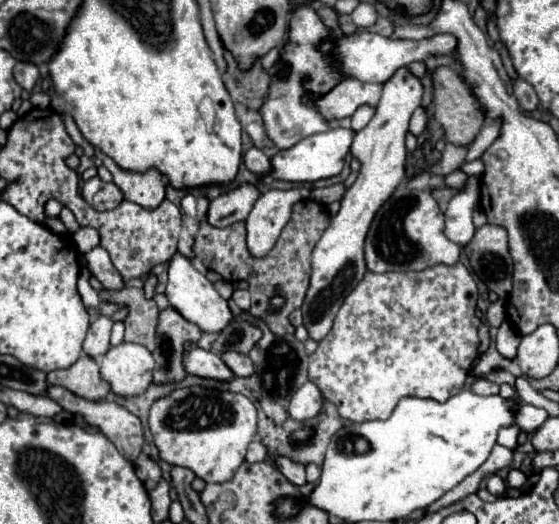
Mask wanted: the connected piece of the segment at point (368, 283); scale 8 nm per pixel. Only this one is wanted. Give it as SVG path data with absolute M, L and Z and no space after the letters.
M458 262L454 266L434 266L434 268L428 268L428 270L422 270L422 272L386 272L386 274L374 274L374 272L366 272L366 276L362 278L362 282L348 294L348 298L344 300L336 320L334 320L334 326L330 330L330 334L320 340L318 348L314 354L310 354L310 368L308 368L308 376L310 376L310 382L314 382L324 398L328 402L332 402L340 416L350 420L350 422L366 422L366 420L388 420L392 410L396 408L398 400L400 398L406 398L406 396L416 396L416 398L432 398L436 402L446 402L450 396L458 394L462 388L464 388L464 382L466 382L466 376L468 376L468 370L470 370L470 364L472 360L476 358L476 352L478 352L478 326L480 326L480 320L476 318L476 304L478 304L478 288L476 288L476 282L472 280L470 272Z

